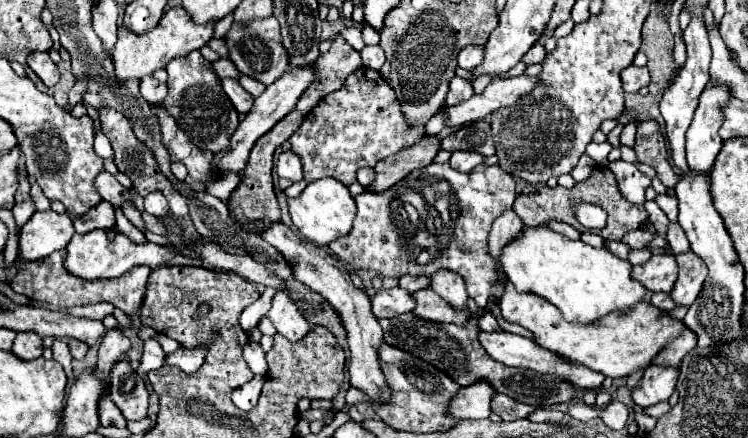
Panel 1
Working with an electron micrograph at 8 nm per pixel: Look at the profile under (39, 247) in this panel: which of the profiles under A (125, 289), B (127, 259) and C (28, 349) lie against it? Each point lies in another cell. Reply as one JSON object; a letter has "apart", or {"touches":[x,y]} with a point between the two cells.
{"A":{"touches":[41,258]},"B":{"touches":[69,240]},"C":"apart"}

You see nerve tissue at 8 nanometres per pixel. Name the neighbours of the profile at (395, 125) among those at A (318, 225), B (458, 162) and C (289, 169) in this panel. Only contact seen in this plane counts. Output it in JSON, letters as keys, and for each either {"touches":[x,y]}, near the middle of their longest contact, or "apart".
{"A":{"touches":[331,177]},"B":"apart","C":{"touches":[300,160]}}

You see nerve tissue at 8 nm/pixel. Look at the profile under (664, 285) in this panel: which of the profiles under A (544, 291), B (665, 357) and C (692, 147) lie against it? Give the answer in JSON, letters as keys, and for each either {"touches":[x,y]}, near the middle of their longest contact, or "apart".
{"A":{"touches":[636,281]},"B":"apart","C":"apart"}

